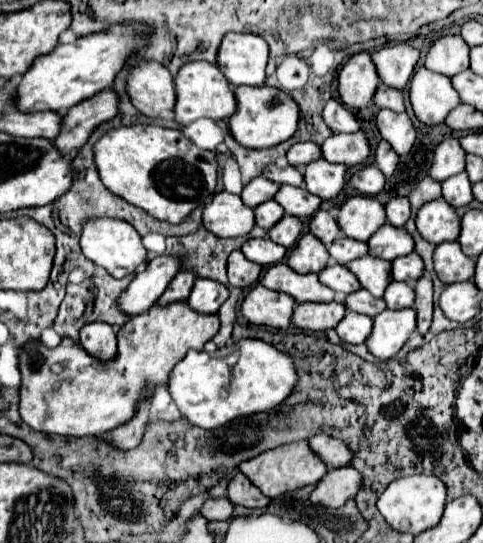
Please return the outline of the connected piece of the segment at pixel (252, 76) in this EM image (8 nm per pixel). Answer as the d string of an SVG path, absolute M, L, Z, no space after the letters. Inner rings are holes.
M226 34L218 48L218 68L232 86L262 86L266 80L268 44L254 34Z

